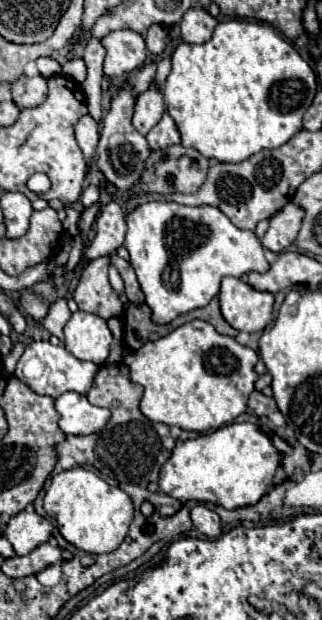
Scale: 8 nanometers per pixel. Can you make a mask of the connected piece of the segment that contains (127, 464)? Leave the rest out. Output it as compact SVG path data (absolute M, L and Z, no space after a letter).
M102 365L92 389L88 391L88 401L98 407L108 407L112 411L112 419L108 427L88 437L66 437L64 443L58 445L58 455L70 455L78 465L90 465L98 469L102 475L116 479L118 483L136 483L146 487L152 481L158 481L162 465L168 461L174 439L170 435L170 427L164 423L154 423L146 419L138 405L142 399L142 387L130 383L128 367L108 367Z

